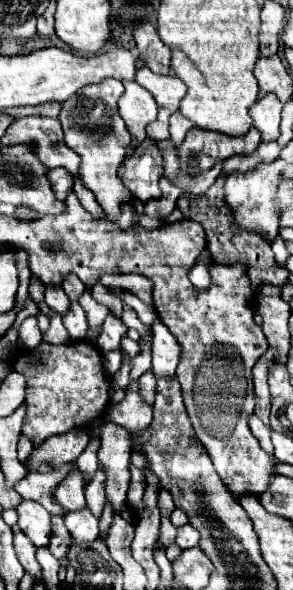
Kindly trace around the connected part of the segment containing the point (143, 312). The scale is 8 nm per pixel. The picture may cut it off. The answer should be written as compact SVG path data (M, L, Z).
M123 291L123 298L125 303L135 310L140 321L146 325L151 326L157 314L153 306L144 304L135 295Z

